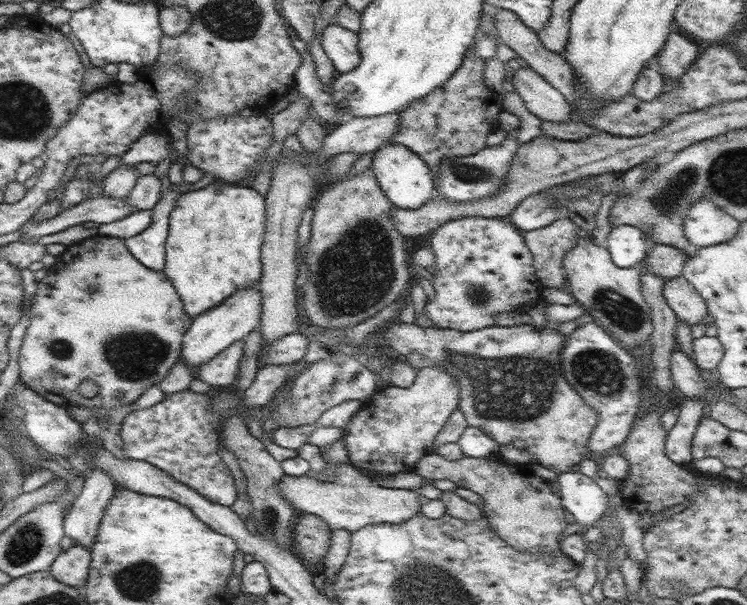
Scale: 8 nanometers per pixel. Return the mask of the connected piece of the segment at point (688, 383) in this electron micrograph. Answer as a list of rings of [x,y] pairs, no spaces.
[[[680,350],[672,352],[670,370],[678,390],[688,398],[699,398],[708,389],[708,383],[702,379],[696,363],[686,353]]]

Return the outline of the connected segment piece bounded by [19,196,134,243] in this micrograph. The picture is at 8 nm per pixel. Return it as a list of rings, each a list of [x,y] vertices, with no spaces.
[[[106,196],[84,199],[83,202],[66,208],[54,218],[40,223],[34,223],[30,219],[19,228],[21,240],[26,243],[36,242],[38,238],[62,232],[65,228],[92,221],[98,224],[116,222],[130,214],[134,210],[125,202],[125,198],[106,198]]]

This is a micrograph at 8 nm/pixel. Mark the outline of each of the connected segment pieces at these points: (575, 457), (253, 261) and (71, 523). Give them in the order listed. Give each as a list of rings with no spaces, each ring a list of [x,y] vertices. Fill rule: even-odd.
[[[393,322],[378,332],[380,344],[394,348],[400,358],[422,354],[428,365],[442,366],[452,374],[460,386],[458,409],[466,423],[480,428],[499,445],[522,439],[534,456],[532,462],[538,462],[557,477],[569,472],[582,459],[591,457],[587,443],[599,419],[562,374],[560,351],[564,349],[566,336],[556,327],[494,325],[462,332],[422,327],[416,322]]]
[[[216,182],[178,195],[169,216],[164,274],[178,291],[190,320],[220,305],[236,289],[261,283],[265,196],[252,186]]]
[[[93,470],[85,478],[84,489],[73,500],[70,513],[64,515],[64,532],[75,545],[91,549],[106,505],[116,489],[117,484],[103,471]]]

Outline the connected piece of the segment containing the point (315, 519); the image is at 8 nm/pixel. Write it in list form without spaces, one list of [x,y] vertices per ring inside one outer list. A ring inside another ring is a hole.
[[[310,513],[298,514],[298,523],[294,523],[292,527],[293,552],[310,566],[306,570],[312,575],[322,573],[332,528],[320,516]]]

